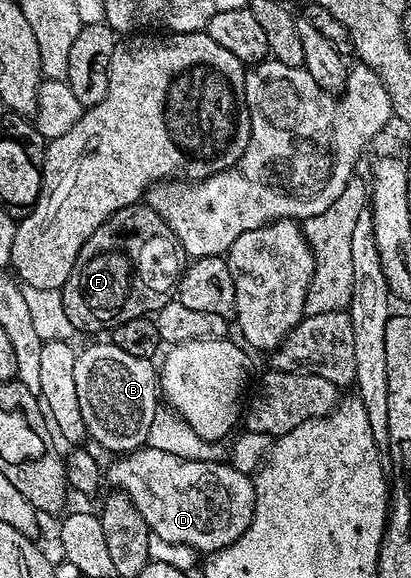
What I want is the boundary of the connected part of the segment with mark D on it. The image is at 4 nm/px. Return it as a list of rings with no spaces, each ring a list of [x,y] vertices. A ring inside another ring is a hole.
[[[143,447],[134,450],[132,453],[119,456],[117,459],[108,465],[108,481],[115,490],[126,493],[128,499],[136,505],[136,510],[140,511],[144,521],[150,528],[151,534],[158,537],[161,541],[166,541],[169,545],[191,545],[193,549],[197,549],[199,554],[213,555],[218,549],[228,547],[236,539],[240,539],[240,535],[252,523],[254,518],[254,483],[247,474],[236,471],[234,466],[227,463],[225,460],[217,461],[193,461],[192,459],[184,459],[180,455],[168,455],[168,451],[160,451],[159,449],[151,449]]]

